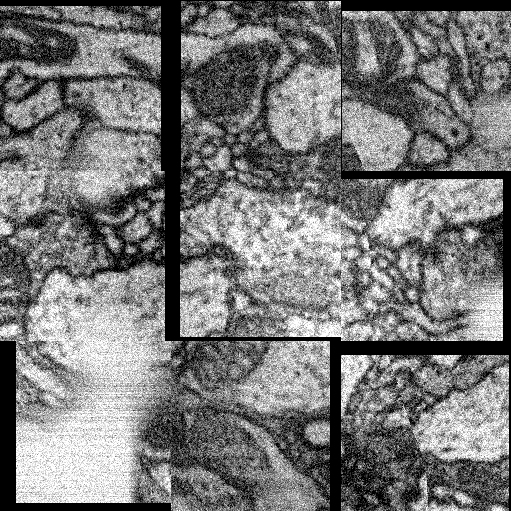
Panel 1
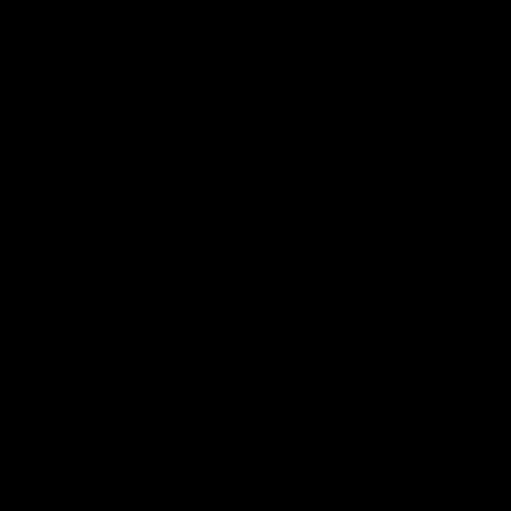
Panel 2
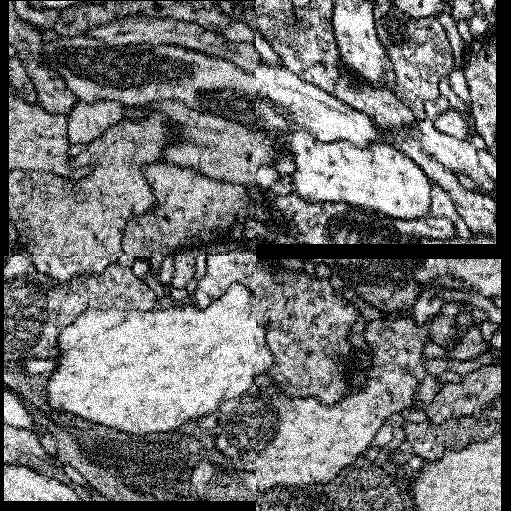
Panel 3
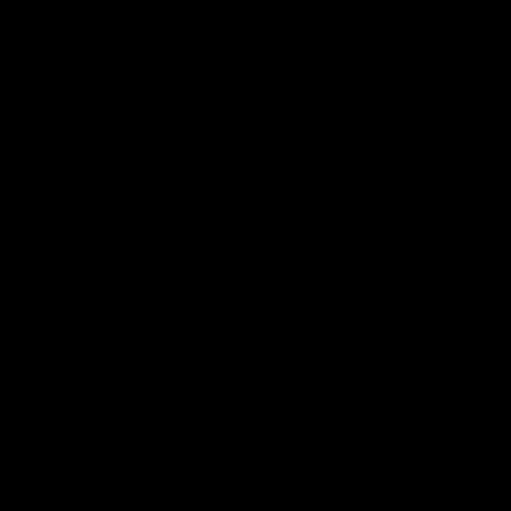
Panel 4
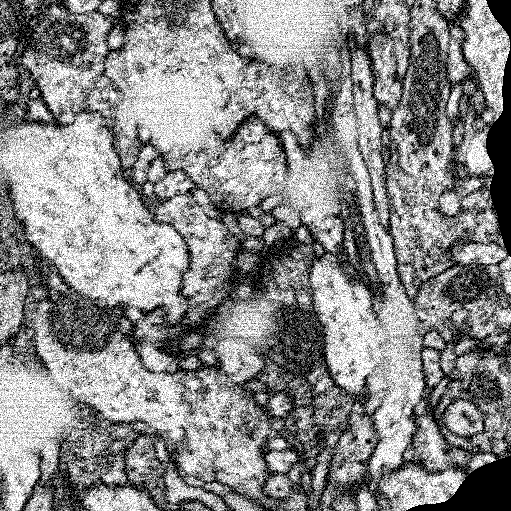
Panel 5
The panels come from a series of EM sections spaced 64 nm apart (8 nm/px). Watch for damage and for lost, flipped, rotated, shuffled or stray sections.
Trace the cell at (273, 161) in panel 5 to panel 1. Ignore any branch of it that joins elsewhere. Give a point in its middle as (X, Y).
(120, 166)

